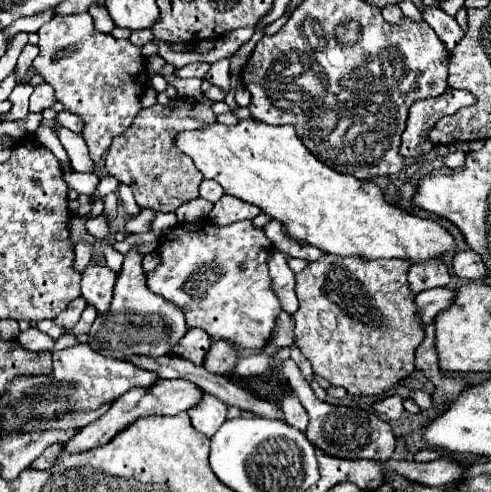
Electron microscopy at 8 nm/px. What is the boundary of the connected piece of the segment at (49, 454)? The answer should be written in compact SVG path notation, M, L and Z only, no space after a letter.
M54 443L54 445L50 445L32 465L30 465L30 469L40 469L40 471L44 471L44 469L50 469L52 465L54 465L54 461L56 461L56 457L58 457L58 453L60 453L60 449L62 449L62 443Z

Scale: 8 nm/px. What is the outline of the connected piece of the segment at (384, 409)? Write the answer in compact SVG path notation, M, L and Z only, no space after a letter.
M390 395L390 397L384 397L380 401L376 401L374 405L374 411L380 413L380 415L386 415L388 419L398 419L404 411L402 407L402 397L400 395Z

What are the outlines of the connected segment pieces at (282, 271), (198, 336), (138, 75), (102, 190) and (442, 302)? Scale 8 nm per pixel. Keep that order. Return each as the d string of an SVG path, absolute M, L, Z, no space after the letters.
M272 249L268 257L268 267L270 267L270 277L272 277L272 291L280 299L282 311L294 315L298 309L298 299L294 293L296 279L294 279L294 271L288 267L288 259L290 257L280 253L278 249Z
M190 329L180 339L180 343L176 343L176 347L172 347L172 355L184 357L184 359L192 361L194 365L200 365L204 361L204 355L210 345L212 345L212 339L208 339L208 335L204 335L204 331Z
M86 13L75 15L56 15L46 25L38 29L40 35L40 55L34 59L32 67L36 73L40 73L46 83L50 83L56 89L56 97L60 103L64 103L66 111L76 113L84 119L84 139L88 143L90 155L94 161L100 161L102 155L108 151L114 137L122 135L142 109L140 97L146 89L146 61L140 55L140 47L132 45L128 39L114 39L112 35L100 33L94 29L91 16Z
M106 175L100 179L100 185L98 185L98 197L106 197L108 193L116 191L118 189L118 179L114 179L112 175Z
M448 287L428 289L428 291L418 293L416 307L418 307L422 323L428 325L440 311L448 309L452 305L452 301L456 299L456 293L458 293L456 289L448 289Z

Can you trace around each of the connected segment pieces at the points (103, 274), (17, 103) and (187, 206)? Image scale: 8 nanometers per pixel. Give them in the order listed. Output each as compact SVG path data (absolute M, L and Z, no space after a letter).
M90 265L80 279L80 297L96 307L98 315L106 313L112 301L112 287L116 283L116 273L108 267Z
M29 84L17 85L11 94L9 100L12 101L12 108L6 114L4 121L20 120L29 113L29 98L34 88Z
M198 197L198 199L188 201L188 203L184 203L182 207L178 207L178 209L176 209L176 217L178 217L180 223L196 223L196 221L206 219L206 217L210 215L212 207L214 207L214 203L210 203L210 201L202 199L202 197Z

